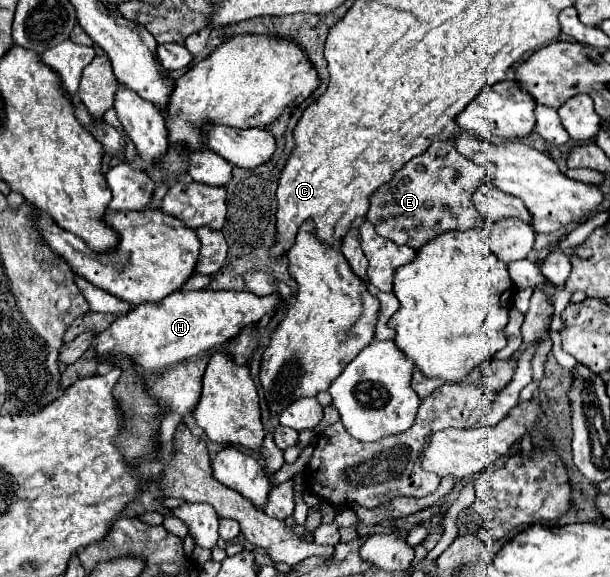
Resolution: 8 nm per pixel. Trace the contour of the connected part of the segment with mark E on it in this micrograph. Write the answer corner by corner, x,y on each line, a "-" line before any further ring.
436,141
428,147
424,155
418,155
410,159
400,171
394,173
392,181
384,183
372,197
370,197
370,209
366,213
366,219
374,225
376,233
394,241
396,245
410,245
412,249
418,249
426,243
426,239
432,239
444,231
462,231
462,229
482,229
486,225
486,219
476,215
476,209
472,207
472,189
480,187
484,183
484,167
476,167
472,161
464,159
456,149
452,149
450,141

